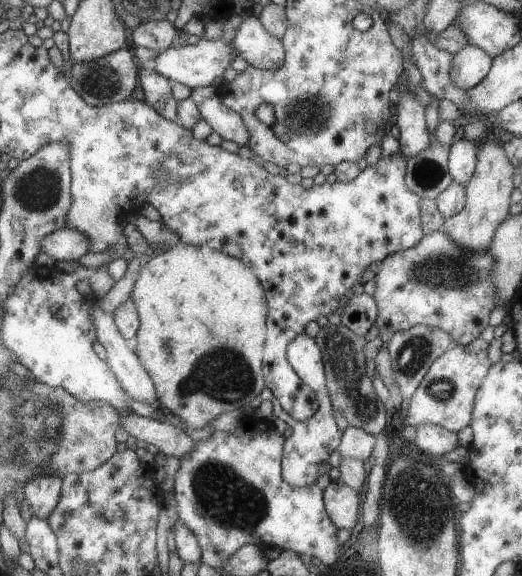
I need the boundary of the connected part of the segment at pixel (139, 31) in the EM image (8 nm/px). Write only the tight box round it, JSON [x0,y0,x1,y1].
[131,18,175,52]

